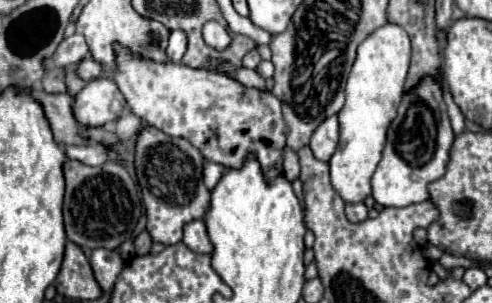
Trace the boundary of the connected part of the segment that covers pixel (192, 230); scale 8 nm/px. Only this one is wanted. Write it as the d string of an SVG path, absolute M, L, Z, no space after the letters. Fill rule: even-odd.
M202 219L190 221L190 223L184 225L182 243L188 249L192 249L194 253L204 253L204 255L210 255L212 253L212 243L208 239L208 233L206 233L206 227L204 227L204 221Z

